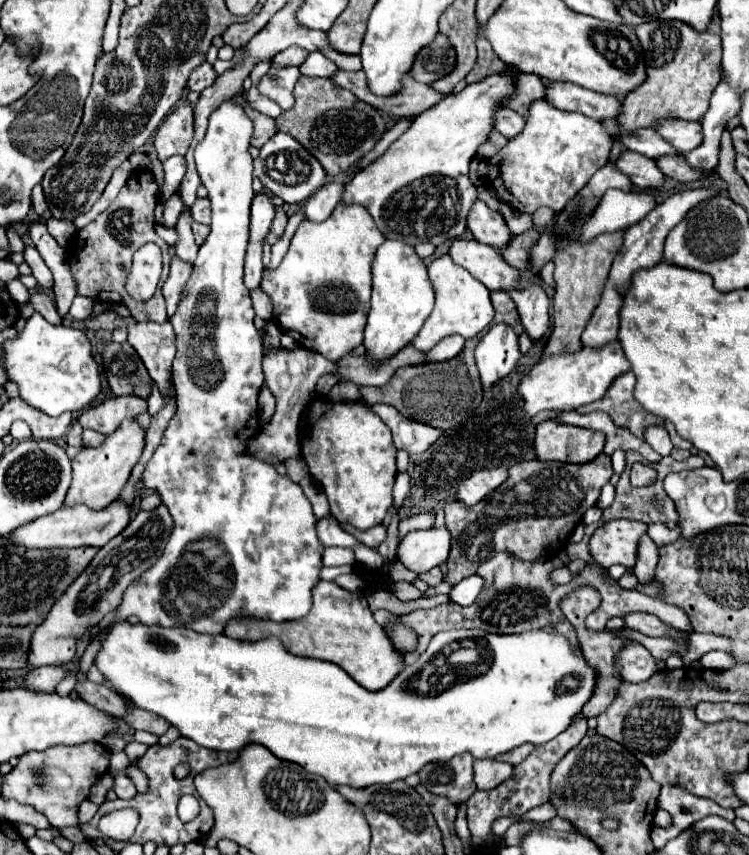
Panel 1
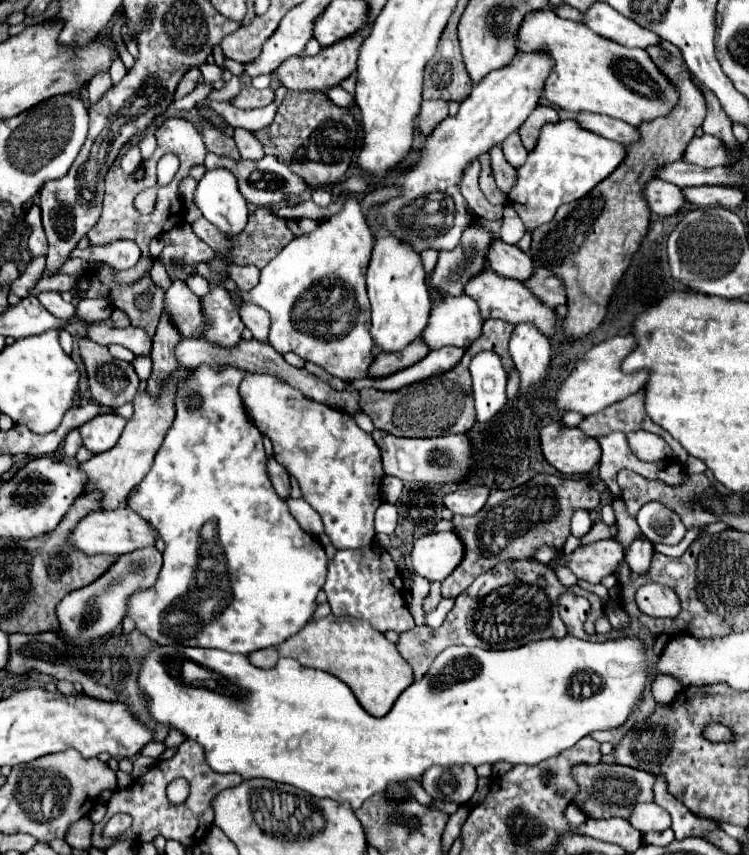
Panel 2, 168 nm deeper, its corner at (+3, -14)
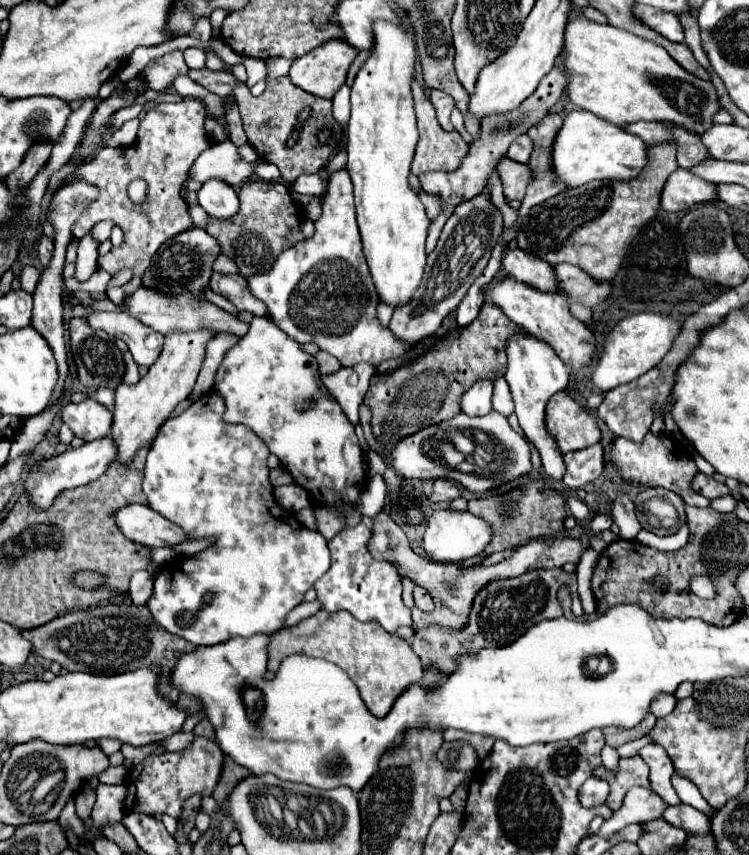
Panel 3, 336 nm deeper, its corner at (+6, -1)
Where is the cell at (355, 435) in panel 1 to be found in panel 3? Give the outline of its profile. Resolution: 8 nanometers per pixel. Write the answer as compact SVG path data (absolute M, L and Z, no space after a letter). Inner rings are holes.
M253 317L249 323L249 331L243 335L241 343L225 353L225 359L217 371L213 391L217 391L225 399L225 421L245 423L247 427L251 427L267 443L269 451L279 457L281 465L293 475L295 483L305 487L305 491L313 499L313 505L337 509L345 517L347 527L355 527L361 523L363 515L359 511L359 499L365 487L363 451L355 435L355 425L347 419L337 399L333 399L333 395L321 383L317 361L313 359L313 355L301 351L299 343L289 339L271 319Z

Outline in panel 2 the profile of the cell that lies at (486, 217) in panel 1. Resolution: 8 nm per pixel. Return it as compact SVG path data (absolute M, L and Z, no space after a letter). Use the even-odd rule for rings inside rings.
M500 238L494 240L494 244L488 248L488 266L504 276L504 278L514 278L514 280L528 280L528 276L532 276L532 258L522 252L516 246L510 246L506 242L502 242Z

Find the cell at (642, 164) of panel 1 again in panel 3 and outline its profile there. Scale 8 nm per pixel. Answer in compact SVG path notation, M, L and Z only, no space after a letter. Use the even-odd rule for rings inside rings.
M677 169L669 175L663 193L661 193L661 207L665 211L677 213L693 203L705 203L705 201L717 201L717 195L713 191L713 183L705 183L703 179L697 179L695 175L689 175L687 169Z

